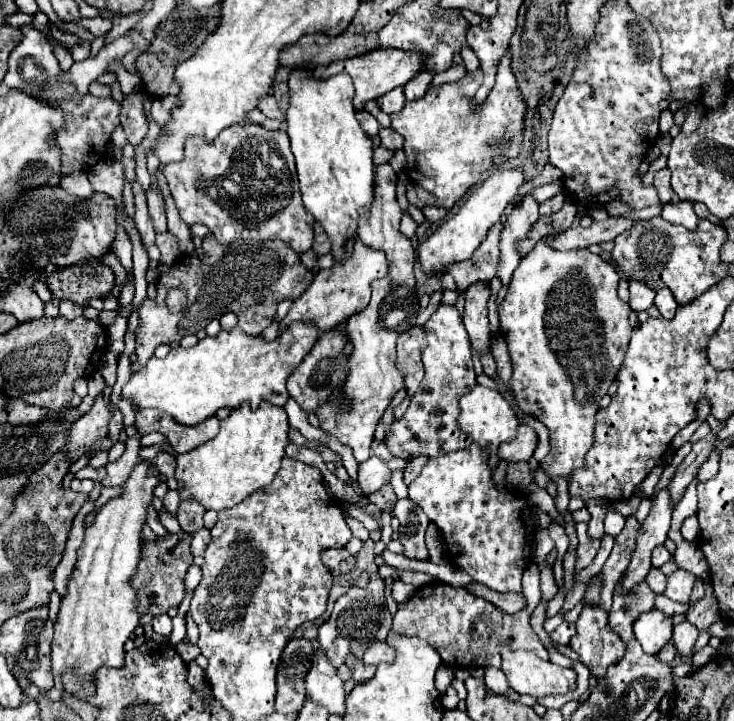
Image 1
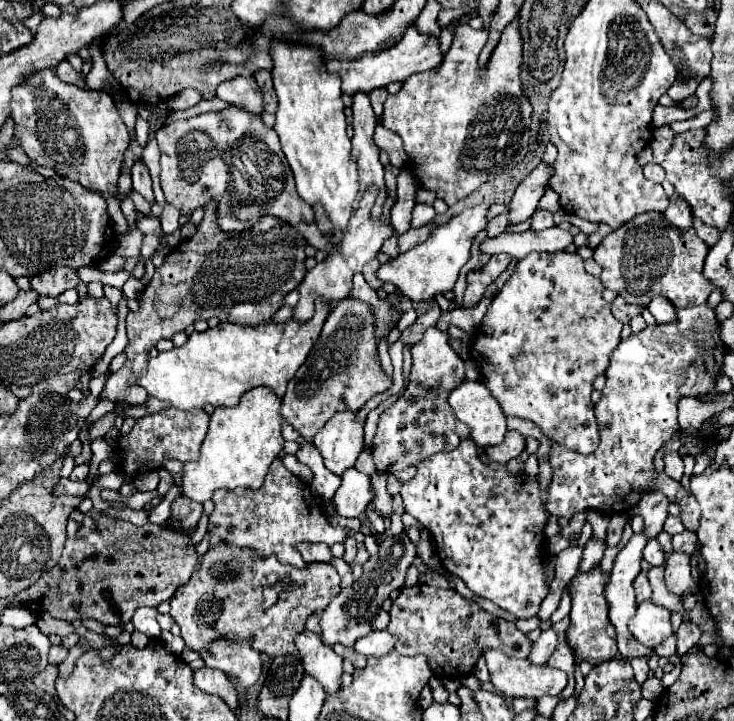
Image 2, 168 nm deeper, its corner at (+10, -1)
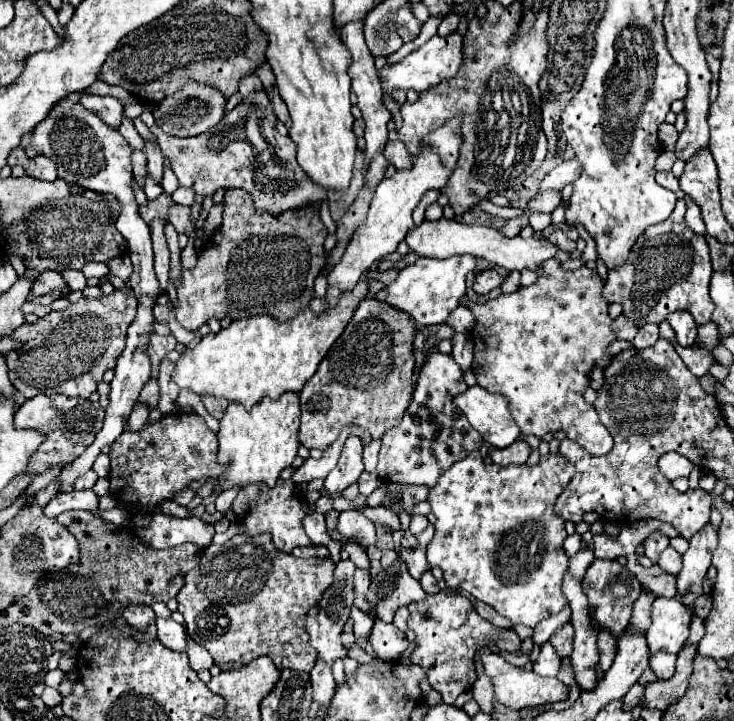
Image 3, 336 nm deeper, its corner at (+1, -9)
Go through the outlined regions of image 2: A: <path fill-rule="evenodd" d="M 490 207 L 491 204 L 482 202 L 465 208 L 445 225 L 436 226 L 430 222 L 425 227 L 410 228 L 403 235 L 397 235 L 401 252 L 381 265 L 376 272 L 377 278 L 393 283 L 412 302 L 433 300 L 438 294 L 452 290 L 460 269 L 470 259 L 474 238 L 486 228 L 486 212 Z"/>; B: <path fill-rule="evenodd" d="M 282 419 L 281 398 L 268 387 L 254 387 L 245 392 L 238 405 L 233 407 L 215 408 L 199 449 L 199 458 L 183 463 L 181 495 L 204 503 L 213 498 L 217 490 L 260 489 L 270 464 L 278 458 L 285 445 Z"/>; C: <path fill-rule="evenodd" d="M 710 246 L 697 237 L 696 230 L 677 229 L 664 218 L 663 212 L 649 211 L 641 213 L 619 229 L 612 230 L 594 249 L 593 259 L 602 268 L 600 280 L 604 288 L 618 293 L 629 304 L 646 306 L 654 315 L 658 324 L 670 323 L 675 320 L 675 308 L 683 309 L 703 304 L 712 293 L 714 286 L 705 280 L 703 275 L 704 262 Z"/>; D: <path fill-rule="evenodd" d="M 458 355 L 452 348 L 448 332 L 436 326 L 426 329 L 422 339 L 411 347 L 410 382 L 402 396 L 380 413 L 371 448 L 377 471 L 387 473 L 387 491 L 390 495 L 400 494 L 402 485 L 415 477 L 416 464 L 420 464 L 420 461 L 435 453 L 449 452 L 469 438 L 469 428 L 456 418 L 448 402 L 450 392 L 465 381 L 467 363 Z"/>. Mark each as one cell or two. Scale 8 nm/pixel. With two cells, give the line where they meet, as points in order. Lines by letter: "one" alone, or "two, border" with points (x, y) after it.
A: two, border (435, 225), (422, 242), (401, 252)
B: one
C: two, border (647, 306), (656, 295), (663, 295), (675, 307)
D: two, border (415, 466), (409, 465), (387, 474)

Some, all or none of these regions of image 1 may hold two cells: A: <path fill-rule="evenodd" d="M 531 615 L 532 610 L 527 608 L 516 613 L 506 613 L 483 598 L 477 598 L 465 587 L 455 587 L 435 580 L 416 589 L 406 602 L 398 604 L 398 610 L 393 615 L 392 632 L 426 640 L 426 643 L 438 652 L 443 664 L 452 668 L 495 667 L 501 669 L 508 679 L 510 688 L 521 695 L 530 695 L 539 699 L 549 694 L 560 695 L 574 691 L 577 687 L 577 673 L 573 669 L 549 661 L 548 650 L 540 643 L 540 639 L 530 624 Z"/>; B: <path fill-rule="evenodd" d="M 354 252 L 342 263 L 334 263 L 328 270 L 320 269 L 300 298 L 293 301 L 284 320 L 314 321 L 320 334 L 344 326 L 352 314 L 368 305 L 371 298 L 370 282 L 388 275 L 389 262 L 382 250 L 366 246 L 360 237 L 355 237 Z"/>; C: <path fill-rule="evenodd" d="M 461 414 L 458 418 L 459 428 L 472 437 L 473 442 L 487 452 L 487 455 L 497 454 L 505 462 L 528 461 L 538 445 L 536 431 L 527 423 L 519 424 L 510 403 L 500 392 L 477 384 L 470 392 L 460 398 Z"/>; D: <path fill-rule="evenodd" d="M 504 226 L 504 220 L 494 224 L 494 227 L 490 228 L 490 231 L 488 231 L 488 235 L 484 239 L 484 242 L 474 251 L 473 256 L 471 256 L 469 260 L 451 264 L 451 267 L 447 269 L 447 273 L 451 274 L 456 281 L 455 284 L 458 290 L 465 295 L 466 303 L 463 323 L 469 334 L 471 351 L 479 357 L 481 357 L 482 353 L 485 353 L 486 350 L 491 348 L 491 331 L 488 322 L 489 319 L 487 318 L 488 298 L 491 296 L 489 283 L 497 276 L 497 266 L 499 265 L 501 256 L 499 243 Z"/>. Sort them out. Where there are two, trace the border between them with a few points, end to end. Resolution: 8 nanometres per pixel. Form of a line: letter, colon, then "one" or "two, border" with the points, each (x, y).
A: two, border (548, 661), (531, 650), (511, 649), (505, 646), (500, 651), (500, 668)
B: one
C: two, border (519, 424), (514, 437), (509, 441), (503, 442), (498, 447), (497, 453)
D: two, border (489, 282), (483, 280), (474, 281), (467, 288), (465, 294)

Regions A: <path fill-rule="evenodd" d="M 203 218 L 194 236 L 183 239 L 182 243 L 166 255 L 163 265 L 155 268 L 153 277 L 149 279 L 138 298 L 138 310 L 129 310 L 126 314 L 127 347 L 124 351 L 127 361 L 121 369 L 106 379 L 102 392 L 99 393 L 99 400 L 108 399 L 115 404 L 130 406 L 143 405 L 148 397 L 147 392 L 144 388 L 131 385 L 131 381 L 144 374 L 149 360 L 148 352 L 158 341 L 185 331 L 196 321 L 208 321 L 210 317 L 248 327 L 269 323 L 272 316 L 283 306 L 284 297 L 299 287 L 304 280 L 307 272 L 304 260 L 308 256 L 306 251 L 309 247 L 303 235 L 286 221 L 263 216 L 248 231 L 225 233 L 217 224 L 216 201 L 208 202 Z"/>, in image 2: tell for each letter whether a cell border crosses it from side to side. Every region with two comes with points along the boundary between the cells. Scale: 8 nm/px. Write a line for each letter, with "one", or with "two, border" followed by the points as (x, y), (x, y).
A: one

